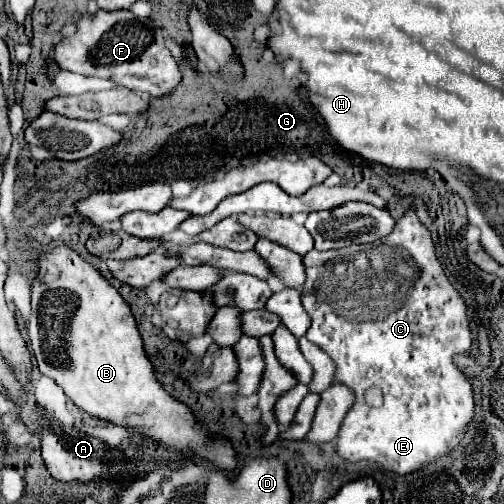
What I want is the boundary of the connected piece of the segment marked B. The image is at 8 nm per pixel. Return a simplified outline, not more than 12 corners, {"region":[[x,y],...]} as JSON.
{"region":[[68,245],[38,257],[30,351],[86,413],[220,469],[156,381],[126,301]]}

